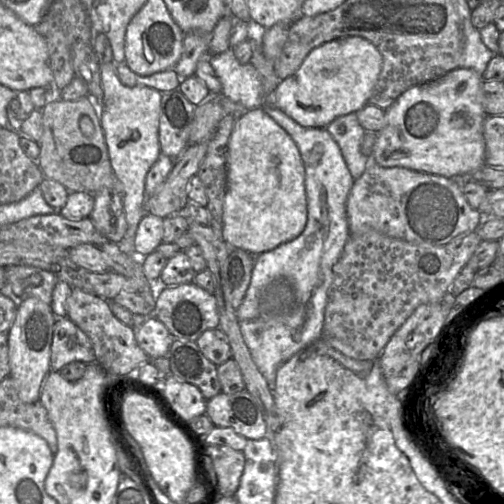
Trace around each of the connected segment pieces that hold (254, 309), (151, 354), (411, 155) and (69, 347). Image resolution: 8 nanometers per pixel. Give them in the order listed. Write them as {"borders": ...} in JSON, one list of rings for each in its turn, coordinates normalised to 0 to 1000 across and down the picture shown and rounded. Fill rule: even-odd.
{"borders":[[[[538,210],[526,224],[581,276],[605,335],[609,440],[585,474],[506,508],[494,569],[468,613],[476,655],[498,708],[540,780],[554,728],[641,667],[661,530],[692,472],[687,405],[702,357],[677,298],[645,254],[603,252]]],[[[298,625],[276,647],[264,647],[268,673],[296,712],[331,706],[343,669],[329,647]]],[[[907,135],[881,151],[841,167],[817,171],[796,187],[766,218],[766,248],[750,262],[734,319],[776,333],[798,331],[887,353],[913,353],[962,325],[964,284],[958,210],[956,149],[931,135]]],[[[135,629],[111,631],[99,698],[99,730],[117,736],[131,722],[190,718],[175,667]]]]}

